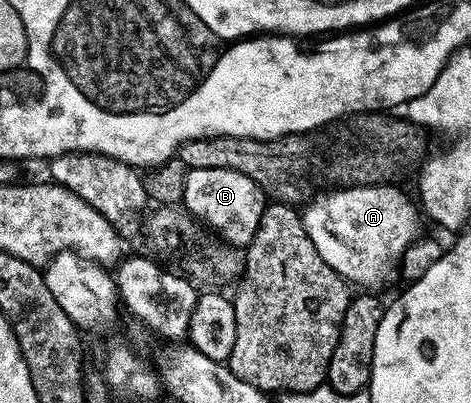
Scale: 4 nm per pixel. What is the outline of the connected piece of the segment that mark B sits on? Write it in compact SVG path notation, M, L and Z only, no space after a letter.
M204 167L187 172L181 204L191 217L213 230L227 245L246 247L256 235L256 227L260 227L264 194L260 186L248 175L240 175L240 171Z

